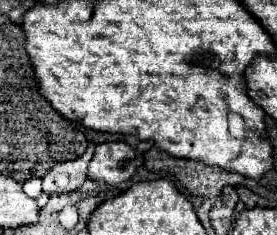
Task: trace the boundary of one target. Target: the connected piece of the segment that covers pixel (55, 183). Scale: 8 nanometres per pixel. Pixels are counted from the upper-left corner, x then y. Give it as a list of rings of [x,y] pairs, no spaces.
[[[88,150],[84,156],[80,156],[74,162],[56,164],[42,178],[42,190],[46,194],[62,194],[62,192],[78,190],[84,184],[86,176],[88,176],[88,162],[90,160],[92,160],[92,154]]]

